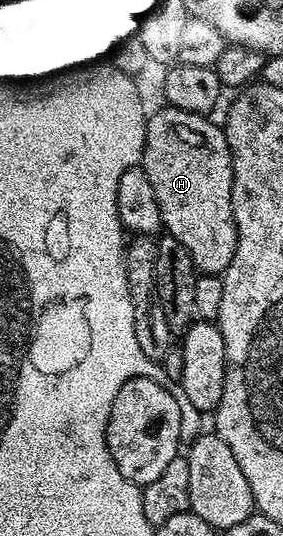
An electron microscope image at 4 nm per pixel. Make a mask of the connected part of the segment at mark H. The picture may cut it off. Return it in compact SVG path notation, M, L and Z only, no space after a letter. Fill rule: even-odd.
M161 109L147 117L141 168L156 192L165 233L188 248L195 270L221 276L232 264L238 239L232 212L234 169L225 129L200 114Z

